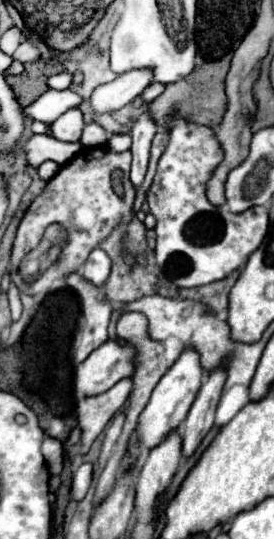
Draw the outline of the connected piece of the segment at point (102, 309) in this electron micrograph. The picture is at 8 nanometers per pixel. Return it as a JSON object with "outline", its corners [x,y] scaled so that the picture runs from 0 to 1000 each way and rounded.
{"outline":[[[285,505],[255,508],[255,523],[241,527],[292,545],[307,568],[307,605],[292,609],[292,620],[277,620],[277,647],[274,642],[263,646],[266,673],[277,679],[314,668],[336,649],[394,631],[409,560],[387,560],[387,553],[372,553],[380,531],[343,531],[336,523],[314,523],[314,516],[299,516]]]}

